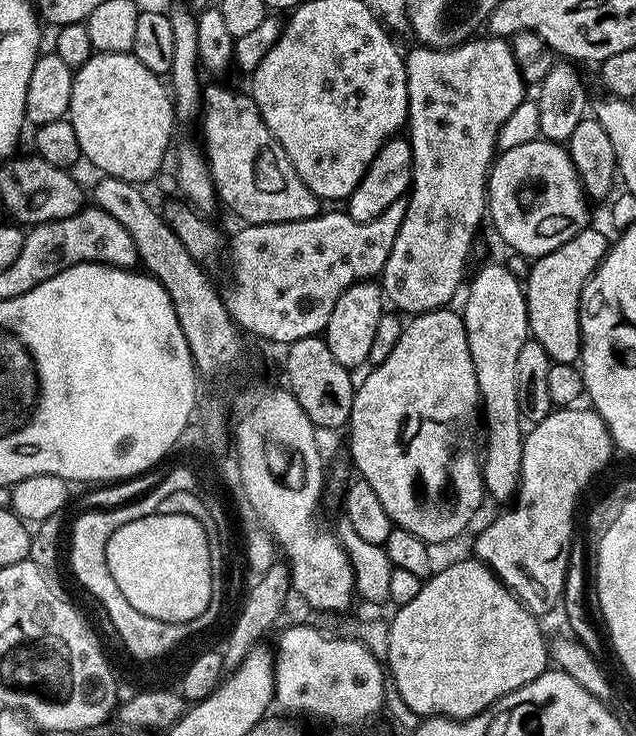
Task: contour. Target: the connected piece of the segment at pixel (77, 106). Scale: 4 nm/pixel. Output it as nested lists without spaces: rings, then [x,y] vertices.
[[[96,52],[95,54],[92,55],[92,57],[89,58],[89,60],[83,64],[81,68],[75,69],[74,72],[74,90],[70,94],[70,106],[68,107],[68,114],[67,114],[67,119],[72,123],[74,126],[74,134],[78,134],[78,146],[80,147],[80,154],[81,157],[85,161],[89,160],[90,163],[93,164],[94,167],[97,168],[97,173],[106,175],[106,176],[113,176],[114,178],[122,178],[126,182],[130,182],[131,184],[135,184],[137,186],[143,185],[143,180],[148,180],[151,178],[152,175],[155,174],[156,171],[159,170],[160,167],[163,166],[164,164],[164,155],[167,154],[168,152],[168,143],[171,142],[172,140],[172,124],[174,125],[174,109],[172,106],[172,101],[170,99],[170,92],[169,89],[166,87],[165,81],[164,84],[159,75],[157,73],[151,72],[150,70],[146,70],[146,66],[142,66],[142,62],[138,62],[138,58],[134,55],[132,55],[131,52]]]

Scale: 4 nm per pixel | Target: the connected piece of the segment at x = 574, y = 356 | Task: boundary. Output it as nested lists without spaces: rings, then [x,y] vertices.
[[[595,226],[583,228],[570,242],[562,242],[558,250],[550,250],[550,254],[535,257],[526,272],[524,285],[524,301],[528,307],[528,331],[531,339],[537,340],[542,350],[553,364],[576,364],[580,358],[580,295],[586,282],[592,277],[604,255],[610,247],[609,237],[604,237]]]

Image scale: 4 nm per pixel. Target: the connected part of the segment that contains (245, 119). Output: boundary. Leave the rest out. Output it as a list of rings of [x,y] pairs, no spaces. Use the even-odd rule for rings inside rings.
[[[208,88],[202,92],[202,117],[204,116],[204,148],[202,155],[208,162],[208,175],[216,187],[221,205],[225,204],[236,216],[241,216],[245,225],[264,223],[298,222],[313,219],[322,212],[322,201],[298,178],[290,158],[282,146],[270,134],[266,122],[260,116],[258,106],[251,95],[231,92],[228,88]]]

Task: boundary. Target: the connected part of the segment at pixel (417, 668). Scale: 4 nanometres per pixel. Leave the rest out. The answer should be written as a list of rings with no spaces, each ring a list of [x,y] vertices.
[[[475,558],[456,560],[441,572],[433,571],[421,583],[415,598],[395,611],[396,617],[388,624],[386,668],[391,683],[392,680],[396,683],[395,692],[421,718],[444,716],[447,720],[469,720],[485,712],[495,700],[526,686],[526,682],[538,678],[549,667],[549,645],[544,642],[541,621]]]

